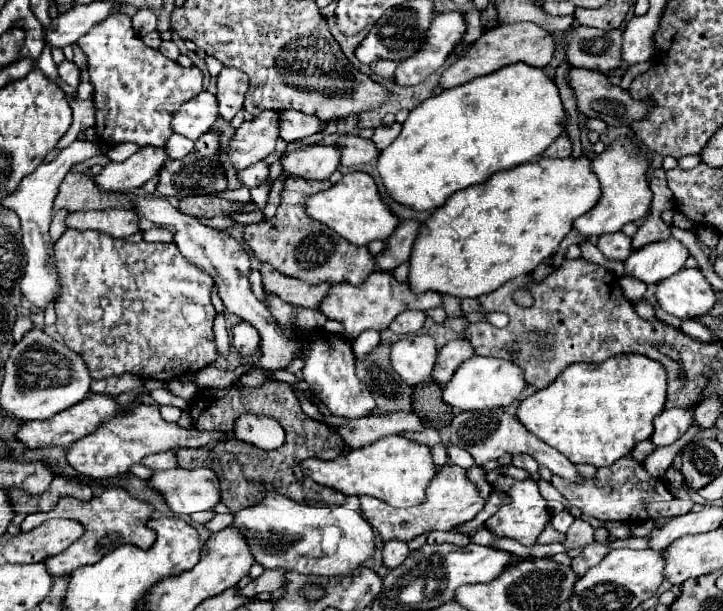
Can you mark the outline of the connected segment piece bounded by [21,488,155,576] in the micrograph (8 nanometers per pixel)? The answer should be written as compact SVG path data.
M109 488L101 496L91 498L89 502L81 502L77 498L65 496L65 498L61 498L57 502L57 506L51 512L37 512L37 514L27 516L23 520L23 524L21 524L21 530L23 532L25 530L33 530L35 526L41 526L49 518L71 518L71 520L81 522L83 528L85 528L83 538L79 538L77 542L73 542L67 548L67 552L61 552L57 556L51 556L45 562L47 570L51 572L51 576L69 576L75 568L79 568L83 564L99 562L105 554L109 554L115 548L115 538L121 538L121 536L131 534L139 524L147 524L147 520L151 520L153 512L155 512L155 508L149 502L143 502L143 500L131 496L123 488Z

